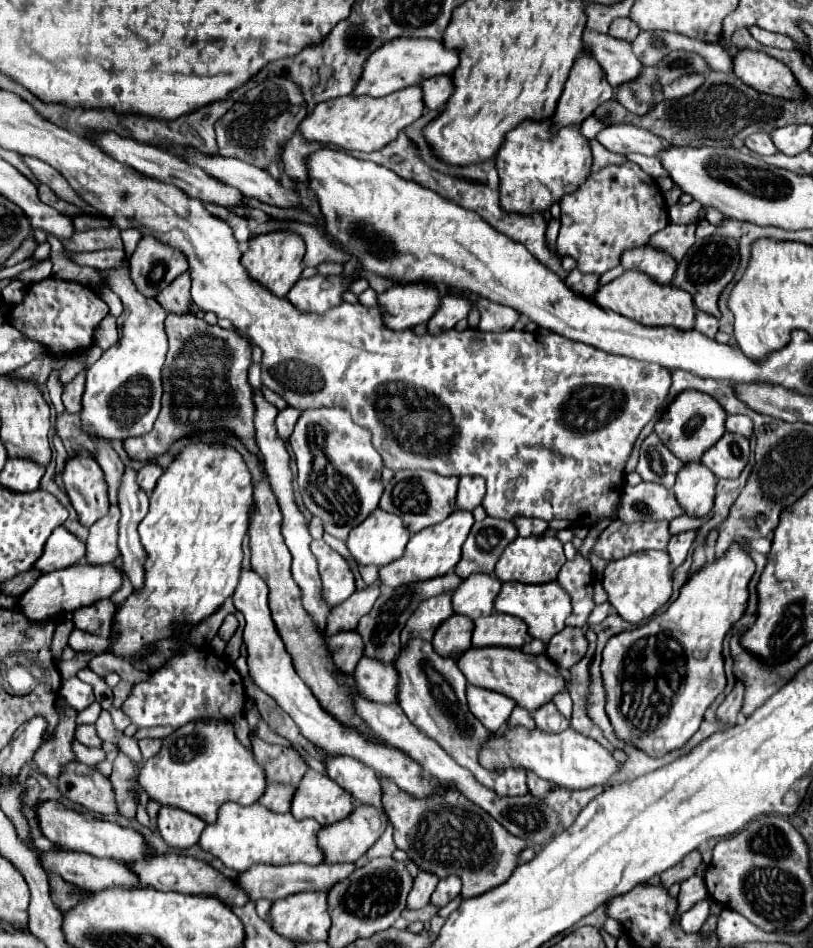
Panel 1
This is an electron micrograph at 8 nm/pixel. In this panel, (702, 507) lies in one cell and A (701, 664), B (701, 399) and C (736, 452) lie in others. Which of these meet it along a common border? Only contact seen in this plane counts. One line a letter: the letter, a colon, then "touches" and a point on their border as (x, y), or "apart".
A: apart
B: touches (692, 461)
C: touches (709, 469)

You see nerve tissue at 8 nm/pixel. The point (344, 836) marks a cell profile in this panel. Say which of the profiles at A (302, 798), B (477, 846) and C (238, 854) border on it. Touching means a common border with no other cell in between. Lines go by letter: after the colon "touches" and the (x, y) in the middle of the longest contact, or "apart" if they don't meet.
A: touches (340, 820)
B: touches (386, 815)
C: touches (320, 846)

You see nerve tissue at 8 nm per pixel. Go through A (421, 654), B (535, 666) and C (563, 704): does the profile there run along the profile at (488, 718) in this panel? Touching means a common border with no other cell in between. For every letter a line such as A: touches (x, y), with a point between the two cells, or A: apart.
A: touches (474, 714)
B: touches (495, 691)
C: apart

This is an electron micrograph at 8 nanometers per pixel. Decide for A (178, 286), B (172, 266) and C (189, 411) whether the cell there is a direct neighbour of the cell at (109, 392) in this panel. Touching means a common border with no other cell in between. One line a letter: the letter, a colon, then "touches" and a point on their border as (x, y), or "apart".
A: touches (161, 306)
B: touches (130, 275)
C: touches (151, 428)

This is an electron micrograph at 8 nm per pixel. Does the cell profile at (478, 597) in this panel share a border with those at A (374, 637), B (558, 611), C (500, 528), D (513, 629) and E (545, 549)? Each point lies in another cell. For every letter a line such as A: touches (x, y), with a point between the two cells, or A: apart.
A: touches (457, 586)
B: touches (496, 597)
C: touches (478, 572)
D: touches (484, 616)
E: touches (498, 577)

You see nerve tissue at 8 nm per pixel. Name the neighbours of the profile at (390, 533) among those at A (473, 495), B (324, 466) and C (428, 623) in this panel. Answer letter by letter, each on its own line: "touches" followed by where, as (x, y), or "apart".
A: apart
B: touches (360, 523)
C: apart

